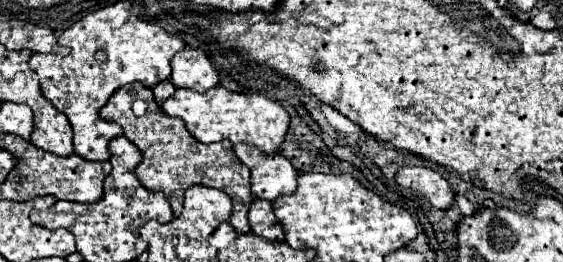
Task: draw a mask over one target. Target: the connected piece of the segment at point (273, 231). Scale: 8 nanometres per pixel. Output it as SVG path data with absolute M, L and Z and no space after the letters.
M254 199L248 211L248 219L250 219L250 227L254 235L268 241L284 241L280 223L276 223L276 217L272 215L272 203Z

